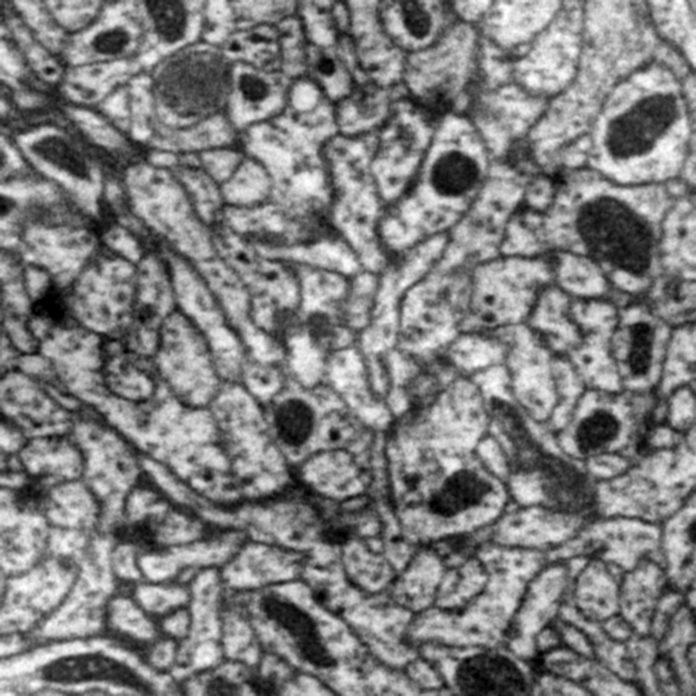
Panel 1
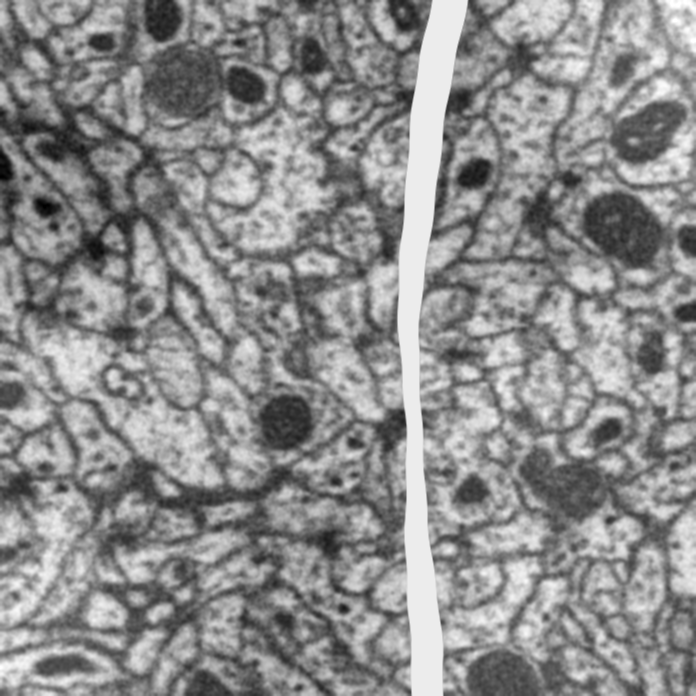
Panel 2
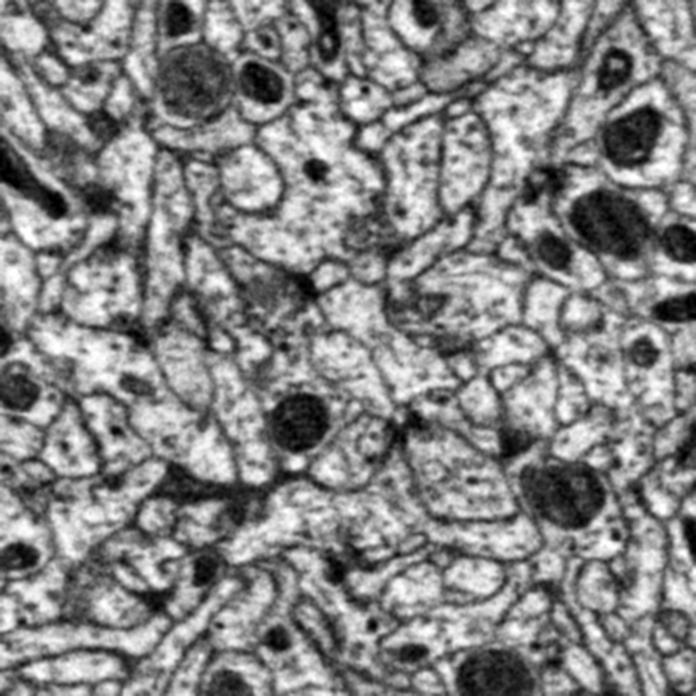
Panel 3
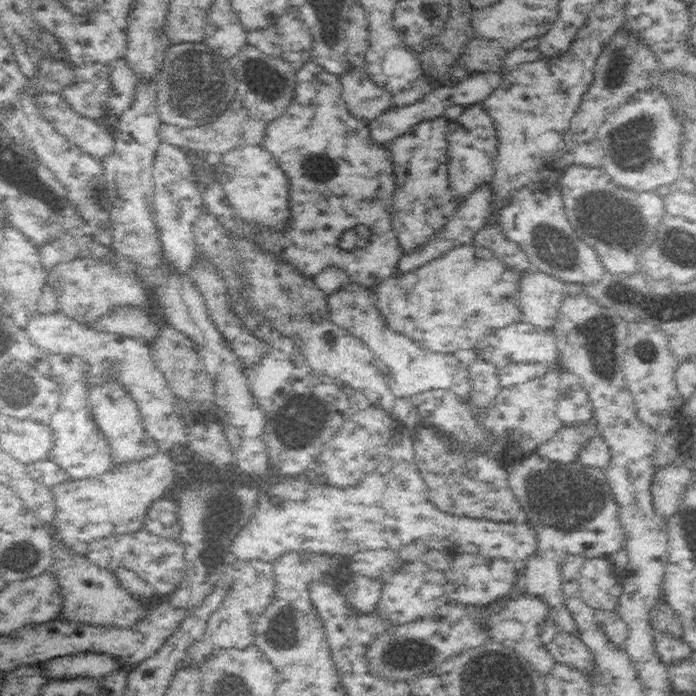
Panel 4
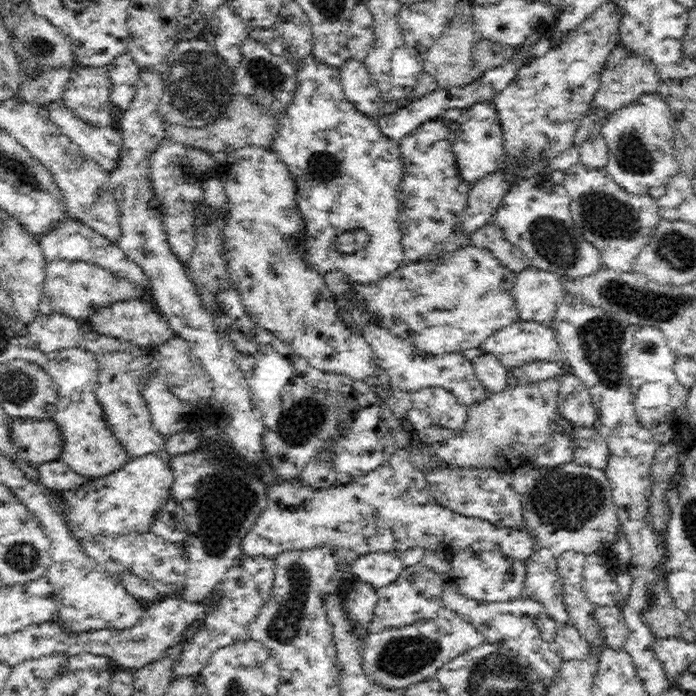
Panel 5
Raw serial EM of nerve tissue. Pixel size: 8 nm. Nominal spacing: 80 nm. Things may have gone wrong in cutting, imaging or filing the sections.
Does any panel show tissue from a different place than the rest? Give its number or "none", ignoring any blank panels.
none

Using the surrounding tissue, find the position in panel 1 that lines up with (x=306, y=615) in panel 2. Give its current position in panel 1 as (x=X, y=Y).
(x=323, y=616)

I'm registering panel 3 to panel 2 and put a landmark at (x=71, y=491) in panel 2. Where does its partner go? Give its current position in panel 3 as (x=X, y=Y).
(x=87, y=492)

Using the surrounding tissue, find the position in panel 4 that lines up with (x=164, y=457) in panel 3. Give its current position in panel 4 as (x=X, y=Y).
(x=164, y=457)

